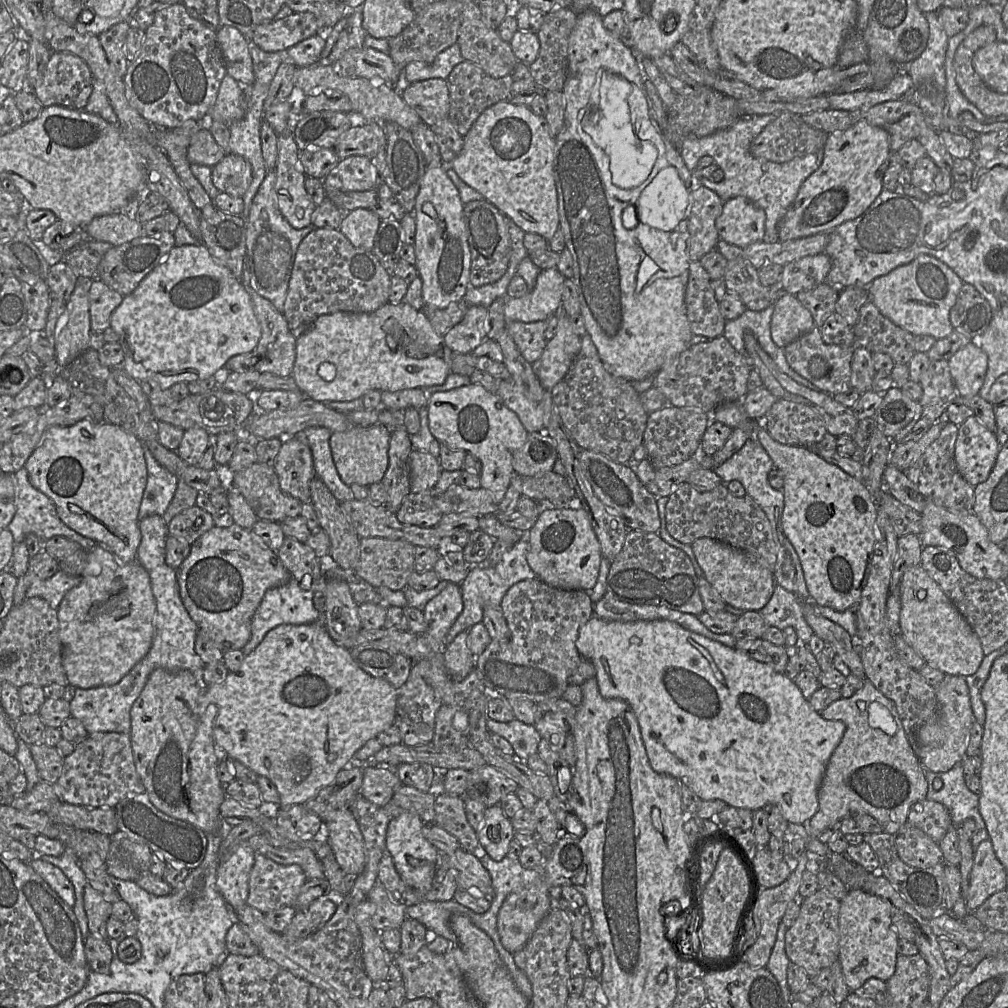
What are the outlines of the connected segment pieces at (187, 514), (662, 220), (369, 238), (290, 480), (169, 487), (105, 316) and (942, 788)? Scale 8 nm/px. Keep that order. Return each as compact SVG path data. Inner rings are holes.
M194 505L174 516L167 524L167 530L169 535L191 545L214 526L213 516Z
M674 167L662 169L641 192L635 203L639 222L670 231L686 216L692 203L691 190Z
M370 209L343 212L339 230L353 246L371 251L381 219Z
M298 438L282 442L273 467L283 492L302 503L310 502L310 482L316 472L307 443Z
M145 441L142 444L148 477L139 509L139 521L153 514L162 516L170 505L178 484L178 478L157 462Z
M93 278L89 291L89 314L93 332L104 332L110 327L111 314L121 304L124 297L102 280Z
M961 763L946 772L932 772L923 768L927 780L926 799L939 802L947 809L952 825L962 826L966 819L975 821L971 846L975 853L979 844L989 839L984 820L979 811L979 795L969 790L963 777Z

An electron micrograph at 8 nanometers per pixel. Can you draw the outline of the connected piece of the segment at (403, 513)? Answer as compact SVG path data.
M432 491L410 492L396 511L399 522L423 528L435 527L443 514L434 504Z

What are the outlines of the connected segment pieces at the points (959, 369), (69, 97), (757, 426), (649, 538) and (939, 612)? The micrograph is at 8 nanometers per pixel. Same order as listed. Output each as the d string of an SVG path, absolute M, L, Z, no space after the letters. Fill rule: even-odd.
M976 340L959 349L948 360L948 365L959 396L979 395L988 367L988 357Z
M52 52L33 93L43 107L59 105L84 110L93 91L93 75L86 62L71 52Z
M742 401L721 404L715 409L714 419L730 428L743 429L747 432L748 438L758 441L773 460L774 468L778 469L783 477L782 527L797 552L807 590L816 603L837 611L856 607L866 584L875 544L874 525L877 518L877 506L866 486L837 465L827 462L812 447L790 446L776 441L764 427L763 420L751 418L746 413Z
M628 531L623 548L610 563L606 593L608 599L629 604L666 606L694 615L705 610L689 556L653 532Z
M921 565L910 567L903 574L900 583L902 636L923 660L946 675L969 676L979 668L985 654L980 639L939 585L928 575Z

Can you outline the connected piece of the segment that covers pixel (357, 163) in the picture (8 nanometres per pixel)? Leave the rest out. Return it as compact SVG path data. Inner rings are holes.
M367 156L342 159L323 179L325 190L368 191L377 189L377 172Z

